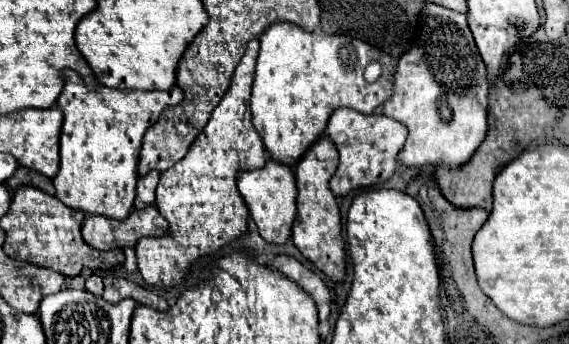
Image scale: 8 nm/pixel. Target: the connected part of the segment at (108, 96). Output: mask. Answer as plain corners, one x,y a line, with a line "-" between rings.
65,70
65,86
57,106
63,112
61,126
61,166
53,180
57,196
75,210
97,214
113,220
123,220
133,210
137,186
137,158
141,140
149,126
167,106
177,106
183,100
179,86
159,92
113,90
97,88
85,96
85,82
77,72

